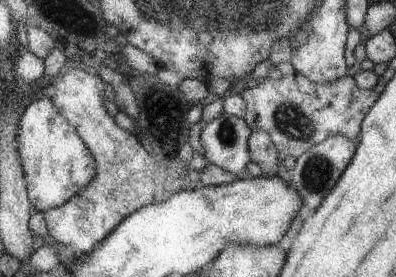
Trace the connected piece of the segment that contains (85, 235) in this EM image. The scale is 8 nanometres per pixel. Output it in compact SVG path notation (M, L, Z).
M72 68L55 81L55 96L50 100L57 113L68 121L84 146L92 152L96 172L91 183L80 187L79 192L65 200L64 204L46 209L42 214L49 240L83 255L90 252L125 216L153 202L152 174L157 163L140 139L118 126L106 113L100 100L101 96L104 97L104 81L98 75Z

